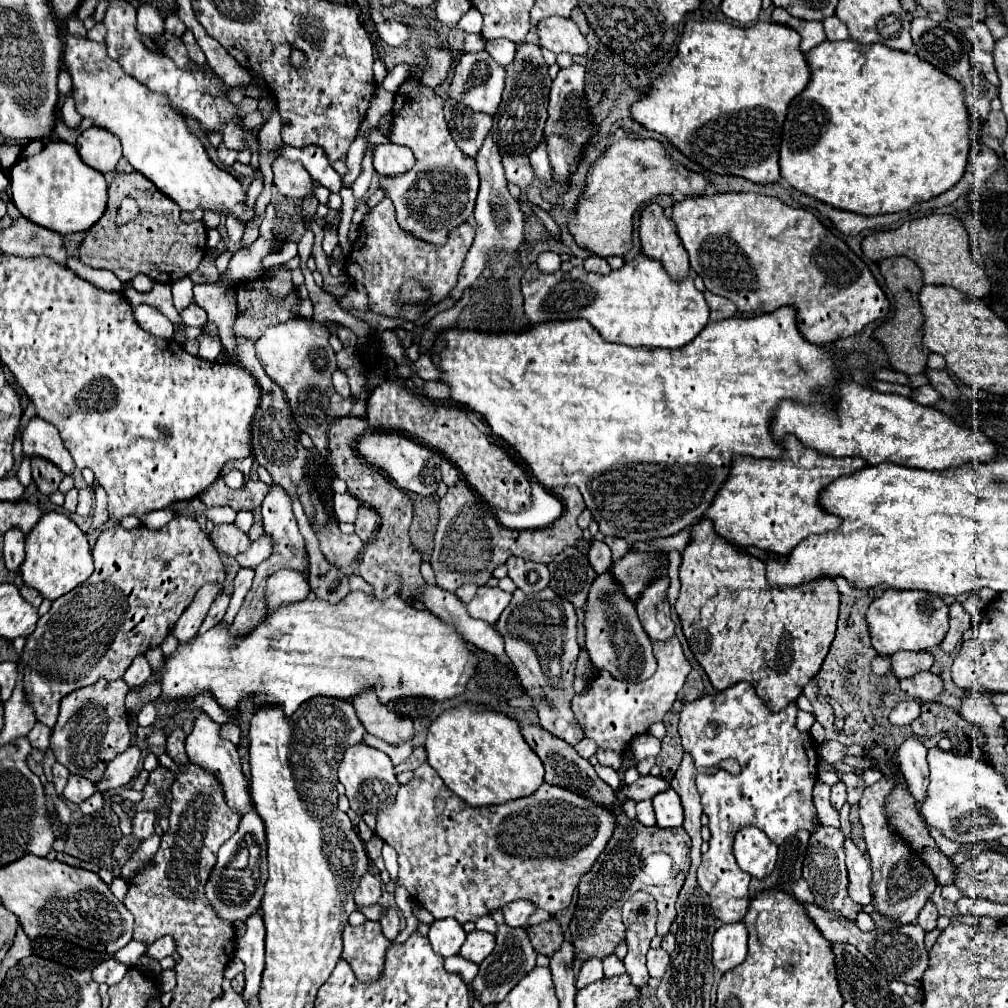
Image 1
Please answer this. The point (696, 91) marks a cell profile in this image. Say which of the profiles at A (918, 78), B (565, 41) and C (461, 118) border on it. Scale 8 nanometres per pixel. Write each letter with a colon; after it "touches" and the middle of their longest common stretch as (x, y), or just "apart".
A: touches (791, 101)
B: apart
C: apart

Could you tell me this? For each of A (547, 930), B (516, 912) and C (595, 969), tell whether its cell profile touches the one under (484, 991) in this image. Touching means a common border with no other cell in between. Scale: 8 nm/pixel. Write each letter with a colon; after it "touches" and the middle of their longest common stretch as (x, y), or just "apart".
A: touches (531, 942)
B: touches (507, 923)
C: apart

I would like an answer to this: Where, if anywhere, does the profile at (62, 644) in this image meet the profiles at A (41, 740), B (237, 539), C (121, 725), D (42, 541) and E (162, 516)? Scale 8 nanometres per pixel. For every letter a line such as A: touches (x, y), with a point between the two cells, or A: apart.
A: touches (44, 724)
B: touches (212, 543)
C: touches (80, 688)
D: touches (83, 581)
E: touches (161, 527)

